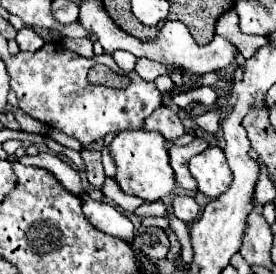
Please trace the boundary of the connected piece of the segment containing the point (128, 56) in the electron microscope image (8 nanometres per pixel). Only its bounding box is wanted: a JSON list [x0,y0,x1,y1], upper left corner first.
[112,51,136,73]

